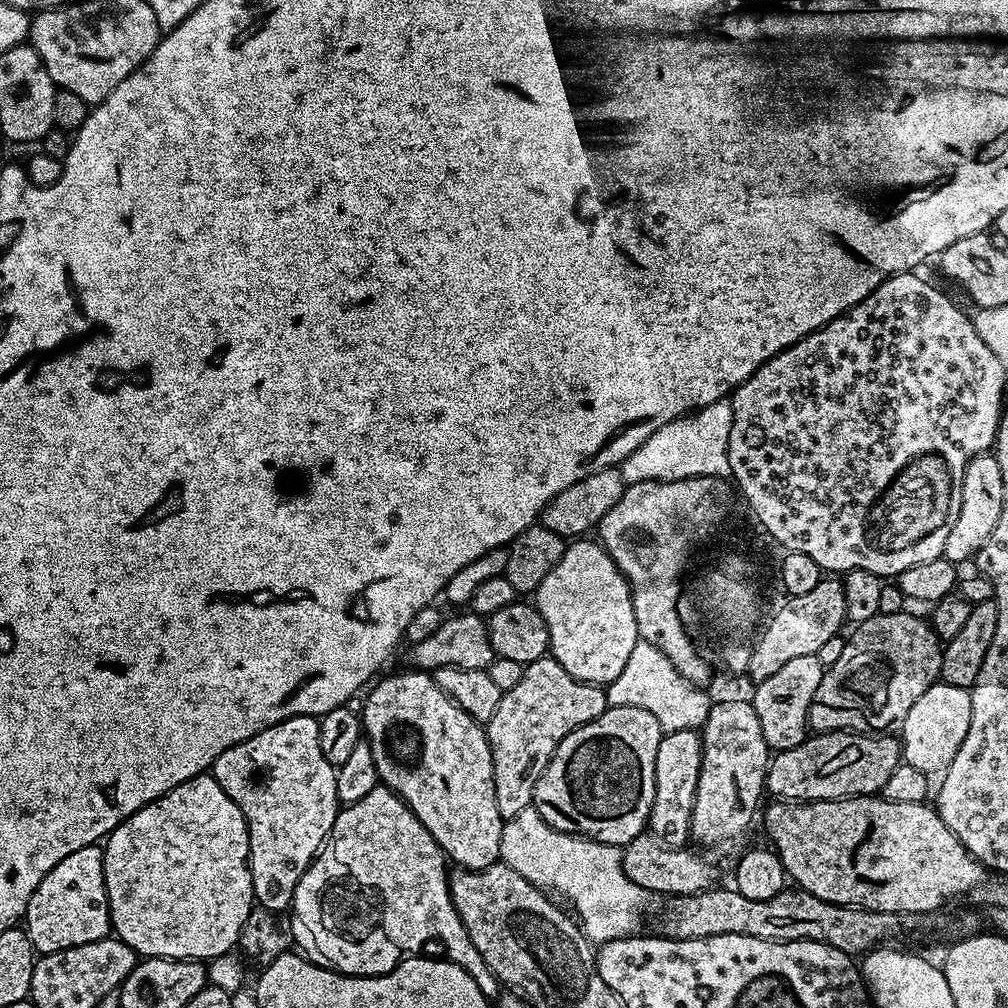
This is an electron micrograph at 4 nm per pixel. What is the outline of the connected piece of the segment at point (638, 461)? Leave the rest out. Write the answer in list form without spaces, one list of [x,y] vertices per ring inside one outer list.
[[[725,398],[710,402],[710,406],[698,408],[680,416],[677,420],[666,422],[634,454],[627,456],[618,465],[625,485],[646,482],[647,480],[681,480],[695,476],[722,476],[730,473],[728,439],[732,421],[732,402]]]

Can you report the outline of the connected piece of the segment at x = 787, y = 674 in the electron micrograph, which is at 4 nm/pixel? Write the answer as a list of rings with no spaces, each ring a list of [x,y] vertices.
[[[803,656],[786,662],[782,670],[777,670],[771,678],[755,685],[756,693],[750,696],[750,703],[758,714],[758,723],[762,725],[762,738],[766,738],[773,753],[790,750],[809,735],[810,702],[814,698],[814,690],[818,690],[818,682],[822,682],[824,670],[825,665],[821,664],[817,656]]]

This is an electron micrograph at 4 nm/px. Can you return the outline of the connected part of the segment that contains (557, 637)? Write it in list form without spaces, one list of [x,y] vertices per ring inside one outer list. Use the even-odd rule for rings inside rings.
[[[576,538],[565,547],[562,558],[558,562],[558,566],[554,566],[554,570],[550,570],[550,574],[546,574],[546,578],[542,578],[542,582],[536,587],[534,593],[534,603],[536,609],[542,614],[542,618],[546,622],[546,630],[548,631],[548,647],[553,660],[557,660],[562,666],[562,670],[566,670],[566,674],[570,674],[576,680],[581,680],[587,684],[598,684],[607,686],[614,682],[614,678],[618,678],[618,674],[622,674],[622,670],[626,666],[626,661],[630,659],[630,654],[634,651],[636,641],[640,639],[638,634],[638,622],[634,618],[634,606],[632,605],[632,589],[628,586],[628,579],[618,570],[618,566],[610,558],[610,554],[604,549],[603,544],[592,538]]]

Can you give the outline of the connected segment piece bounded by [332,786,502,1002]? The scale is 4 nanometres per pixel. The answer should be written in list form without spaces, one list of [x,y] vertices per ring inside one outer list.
[[[378,786],[370,790],[366,798],[358,798],[358,802],[341,807],[337,811],[332,833],[336,835],[336,853],[339,853],[340,860],[344,860],[348,868],[352,869],[352,873],[360,876],[360,880],[368,880],[368,884],[376,884],[376,888],[384,892],[384,900],[388,900],[388,908],[392,908],[392,912],[388,912],[388,932],[392,932],[392,940],[396,940],[396,944],[404,944],[404,948],[412,948],[419,953],[427,949],[424,947],[431,940],[440,940],[441,946],[448,951],[445,952],[447,959],[459,968],[464,968],[466,974],[470,974],[470,978],[478,982],[478,990],[482,990],[488,1001],[495,1002],[500,999],[500,981],[490,970],[490,966],[482,962],[482,954],[478,954],[474,942],[470,942],[470,934],[466,934],[466,926],[462,926],[458,910],[454,910],[452,905],[452,895],[448,889],[450,868],[444,852],[438,846],[438,842],[434,842],[430,830],[426,830],[426,826],[418,822],[416,815],[396,793]]]

